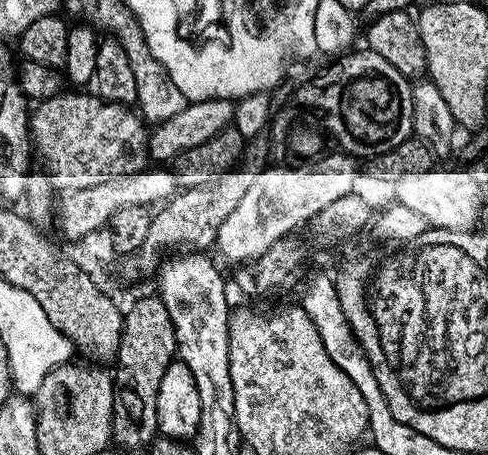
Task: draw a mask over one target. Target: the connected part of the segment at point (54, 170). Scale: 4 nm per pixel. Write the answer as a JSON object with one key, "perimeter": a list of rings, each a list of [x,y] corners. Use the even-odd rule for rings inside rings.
{"perimeter":[[[91,92],[67,93],[42,99],[29,114],[34,149],[43,157],[46,173],[60,191],[93,188],[126,174],[136,174],[148,165],[149,130],[134,109],[103,101]]]}

